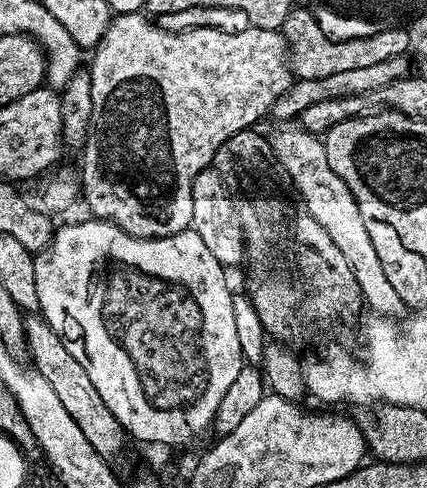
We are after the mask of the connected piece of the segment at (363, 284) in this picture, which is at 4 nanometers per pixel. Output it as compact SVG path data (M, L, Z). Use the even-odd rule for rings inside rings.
M300 125L278 127L281 128L274 133L273 139L271 135L272 158L287 176L291 187L293 182L294 189L301 194L300 202L305 210L315 217L315 221L319 221L319 225L323 225L323 229L327 229L327 237L335 241L347 265L351 265L351 273L355 273L355 281L364 302L374 314L386 315L388 319L403 319L407 305L399 293L395 293L395 285L391 285L387 273L383 273L383 261L379 261L379 253L375 253L375 244L371 242L371 233L367 233L367 225L363 225L363 213L359 213L357 198L351 189L347 189L339 173L331 169L324 142Z

